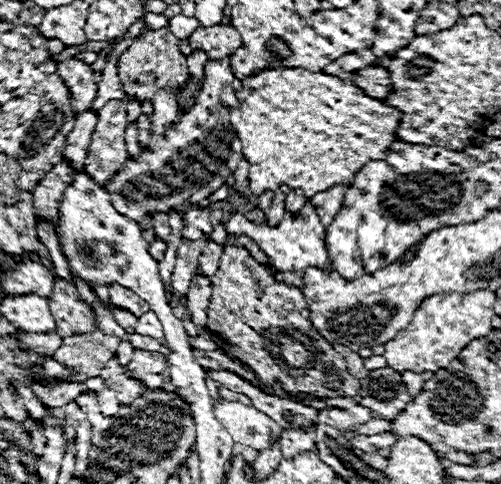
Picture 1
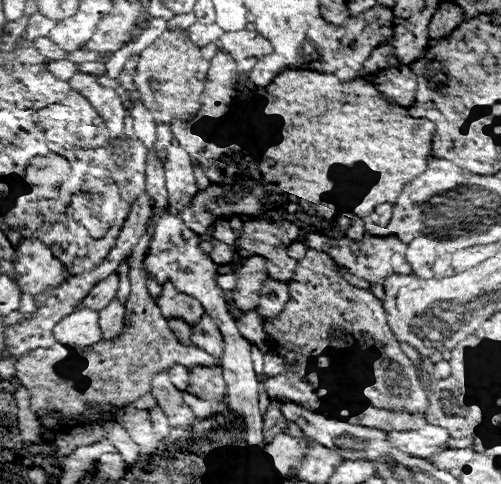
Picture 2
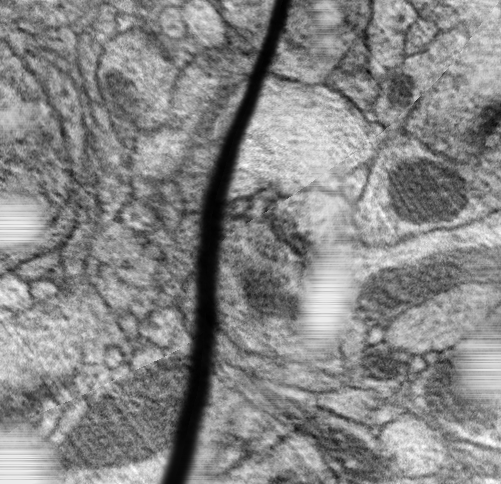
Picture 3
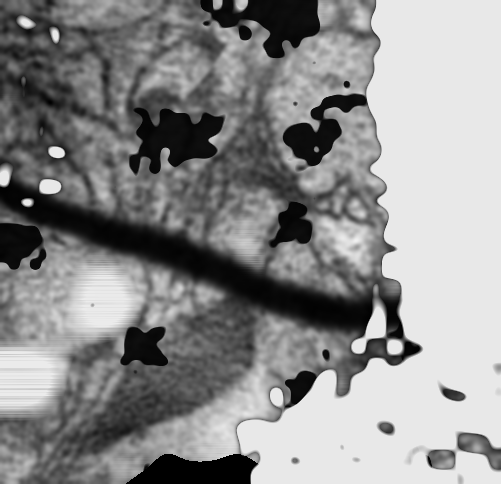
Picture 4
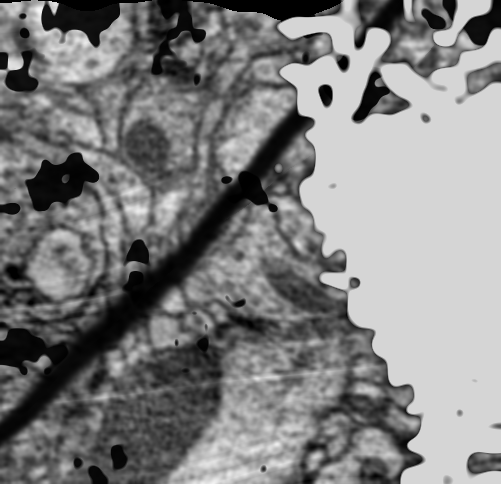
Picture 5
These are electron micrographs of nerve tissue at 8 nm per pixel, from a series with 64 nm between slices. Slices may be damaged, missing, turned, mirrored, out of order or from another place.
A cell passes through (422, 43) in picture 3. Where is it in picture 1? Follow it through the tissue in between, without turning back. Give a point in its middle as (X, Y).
(441, 16)

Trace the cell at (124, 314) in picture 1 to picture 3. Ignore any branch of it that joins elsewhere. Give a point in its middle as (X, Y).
(131, 327)

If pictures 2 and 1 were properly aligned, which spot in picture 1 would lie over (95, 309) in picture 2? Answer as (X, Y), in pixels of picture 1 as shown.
(41, 293)

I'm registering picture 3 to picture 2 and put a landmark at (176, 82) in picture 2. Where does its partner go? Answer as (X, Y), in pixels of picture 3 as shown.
(138, 87)

